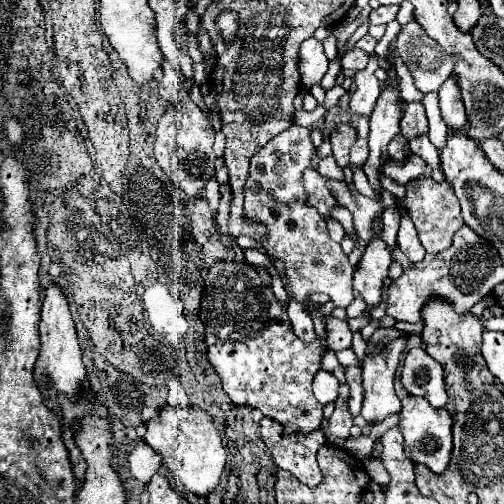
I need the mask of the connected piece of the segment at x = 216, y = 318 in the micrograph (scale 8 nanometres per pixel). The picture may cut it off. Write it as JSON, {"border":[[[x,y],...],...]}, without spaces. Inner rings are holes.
{"border":[[[214,260],[204,280],[198,316],[206,328],[206,358],[222,378],[222,388],[234,404],[258,408],[264,416],[284,424],[288,432],[310,432],[320,426],[324,418],[322,404],[314,398],[312,380],[320,370],[326,336],[316,336],[304,344],[292,332],[286,306],[248,262]]]}

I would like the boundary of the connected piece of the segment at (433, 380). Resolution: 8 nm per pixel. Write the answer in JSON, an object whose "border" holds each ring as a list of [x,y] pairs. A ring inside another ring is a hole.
{"border":[[[412,348],[406,354],[402,364],[402,384],[410,394],[426,398],[434,408],[442,408],[448,400],[444,370],[424,352],[424,348]]]}

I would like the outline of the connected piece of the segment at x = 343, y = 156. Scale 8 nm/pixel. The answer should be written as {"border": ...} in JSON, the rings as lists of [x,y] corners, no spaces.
{"border":[[[340,124],[332,136],[330,136],[330,142],[332,142],[332,156],[336,160],[336,164],[340,168],[346,168],[350,162],[348,162],[348,152],[352,148],[352,144],[356,142],[356,130],[350,128],[348,124]]]}

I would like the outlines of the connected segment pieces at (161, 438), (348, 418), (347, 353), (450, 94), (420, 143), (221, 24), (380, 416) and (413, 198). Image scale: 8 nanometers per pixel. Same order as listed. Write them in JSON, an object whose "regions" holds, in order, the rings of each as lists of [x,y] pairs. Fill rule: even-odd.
{"regions":[[[[166,404],[160,408],[160,422],[146,424],[146,444],[150,444],[160,456],[164,466],[186,486],[188,492],[196,496],[208,496],[220,484],[220,476],[226,466],[226,450],[222,438],[208,416],[200,408],[174,408]]],[[[338,396],[334,414],[330,416],[330,426],[324,428],[324,432],[328,436],[328,444],[332,444],[336,438],[348,438],[350,436],[350,428],[352,428],[352,414],[348,412],[346,398]]],[[[347,348],[340,352],[336,352],[336,356],[337,356],[339,363],[344,366],[348,367],[348,366],[359,366],[360,365],[360,362],[352,348]]],[[[448,78],[440,92],[440,110],[442,110],[442,118],[448,126],[450,132],[464,132],[466,126],[466,112],[464,112],[464,104],[460,98],[460,90],[454,82],[454,78]]],[[[420,136],[420,138],[410,140],[410,150],[412,150],[414,154],[418,154],[422,160],[426,160],[426,164],[428,164],[432,170],[440,170],[438,150],[430,144],[428,136]]],[[[224,10],[216,18],[216,28],[220,28],[224,42],[232,44],[232,40],[236,40],[236,32],[240,28],[240,16],[236,16],[236,12],[232,12],[232,10]]],[[[394,340],[390,342],[384,352],[376,356],[366,356],[362,364],[364,372],[364,404],[362,404],[362,416],[368,422],[380,424],[390,414],[400,412],[402,404],[394,392],[394,372],[398,368],[400,352],[404,350],[406,340]]],[[[418,178],[418,180],[408,182],[404,204],[408,208],[408,214],[418,230],[418,238],[420,238],[422,246],[426,248],[426,252],[436,254],[436,252],[450,248],[454,232],[464,226],[464,220],[460,216],[460,204],[456,200],[456,194],[452,192],[452,186],[446,180],[436,182],[432,178]]]]}

